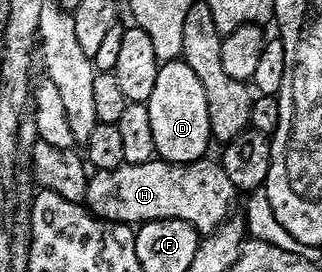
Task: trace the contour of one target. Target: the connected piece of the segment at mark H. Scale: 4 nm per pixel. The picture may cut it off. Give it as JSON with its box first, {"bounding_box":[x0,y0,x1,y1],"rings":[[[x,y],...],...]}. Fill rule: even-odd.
{"bounding_box":[84,160,236,235],"rings":[[[151,160],[144,164],[124,164],[115,170],[94,170],[86,180],[84,205],[97,218],[108,222],[141,224],[175,218],[192,224],[199,235],[211,234],[231,217],[236,191],[232,180],[224,176],[217,162],[164,162]]]}

